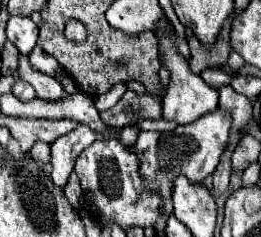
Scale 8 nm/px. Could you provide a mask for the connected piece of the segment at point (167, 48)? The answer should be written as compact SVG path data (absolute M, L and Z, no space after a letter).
M161 19L155 25L155 33L157 33L157 49L159 49L159 59L165 65L165 69L169 71L169 85L167 85L167 93L163 97L163 119L171 119L177 121L179 125L189 125L193 121L197 121L201 115L207 115L211 111L217 109L217 91L213 87L209 87L201 75L195 75L189 67L189 61L177 51L177 43L175 43L175 29L171 25L169 19Z

